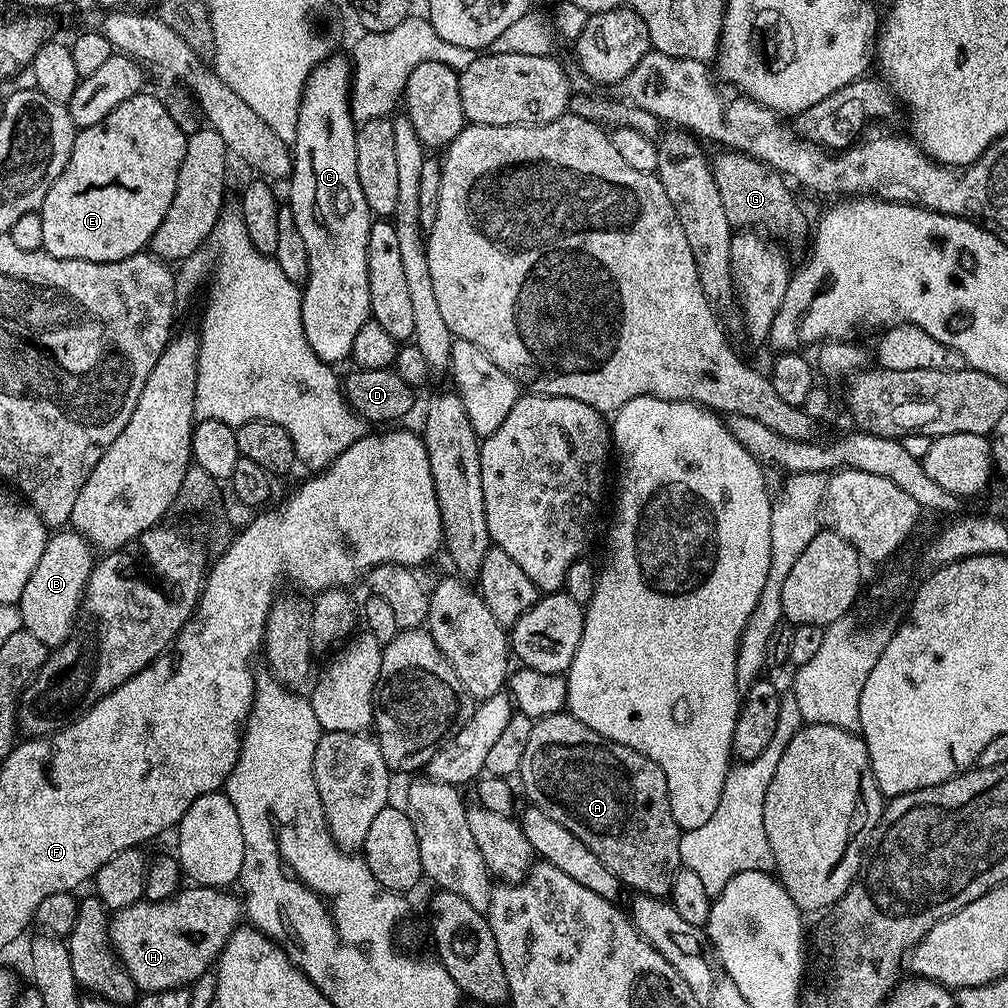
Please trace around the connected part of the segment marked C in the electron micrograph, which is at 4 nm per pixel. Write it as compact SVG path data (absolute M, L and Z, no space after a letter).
M339 54L329 56L312 71L306 82L298 110L294 163L286 200L287 207L294 214L298 234L302 234L302 242L306 242L306 254L310 254L310 274L302 286L300 298L302 330L310 350L314 350L316 357L329 366L336 366L339 360L347 361L351 357L354 338L358 338L358 330L362 330L372 311L366 250L374 217L366 198L362 198L362 186L358 186L358 124L352 119L351 112L353 65L345 57L344 60Z

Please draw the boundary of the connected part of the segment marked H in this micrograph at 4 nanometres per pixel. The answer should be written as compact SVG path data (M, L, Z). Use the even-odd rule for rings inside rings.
M188 886L162 902L143 899L137 904L111 913L108 933L112 939L112 948L124 964L130 978L134 978L141 993L165 992L171 988L192 986L196 979L199 981L209 975L210 969L220 959L220 951L226 946L234 930L242 924L241 897L231 896L230 893L231 891L222 888Z

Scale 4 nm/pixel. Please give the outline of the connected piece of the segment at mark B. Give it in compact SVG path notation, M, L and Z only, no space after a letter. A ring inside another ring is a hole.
M75 530L53 531L42 550L42 558L38 558L38 566L34 566L34 574L26 581L26 590L22 590L18 607L23 631L34 634L50 650L65 644L77 623L93 567L94 549L86 537Z

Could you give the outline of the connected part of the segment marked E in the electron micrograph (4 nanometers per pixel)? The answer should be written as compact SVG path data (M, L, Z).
M145 90L134 98L126 98L126 102L122 102L122 106L114 106L102 122L77 131L62 174L50 186L38 209L42 218L43 251L54 258L118 262L145 251L151 245L154 230L162 226L162 218L166 218L170 202L174 202L178 170L186 154L188 137L170 118L163 99L159 95L151 96L150 92Z

